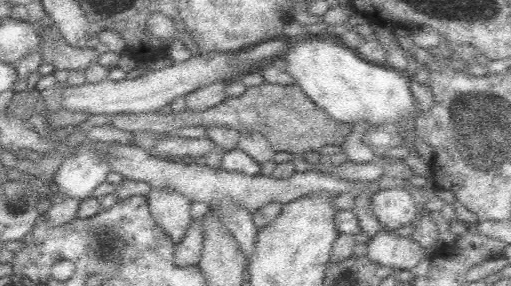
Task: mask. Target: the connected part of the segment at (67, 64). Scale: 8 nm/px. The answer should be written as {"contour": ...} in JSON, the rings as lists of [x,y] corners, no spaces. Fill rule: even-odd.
{"contour":[[[55,28],[43,29],[41,37],[41,55],[43,61],[51,63],[55,70],[83,72],[90,64],[97,63],[101,48],[83,48],[71,46],[58,35]]]}

